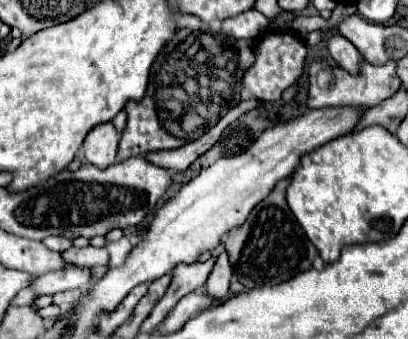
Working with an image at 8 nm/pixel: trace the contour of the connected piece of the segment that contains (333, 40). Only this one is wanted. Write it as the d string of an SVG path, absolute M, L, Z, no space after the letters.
M331 36L331 38L327 40L327 50L331 52L333 60L335 60L341 68L345 68L345 70L349 70L349 72L357 72L357 70L359 70L359 60L361 60L363 56L359 54L359 50L357 50L347 38L343 38L343 36Z

